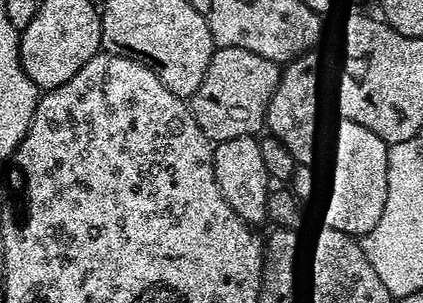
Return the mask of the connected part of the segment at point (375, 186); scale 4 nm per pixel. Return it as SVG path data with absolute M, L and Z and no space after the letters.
M340 120L332 142L328 187L324 190L323 221L327 225L357 236L369 236L385 225L384 213L392 194L392 154L388 146L389 139L380 130L355 120Z

